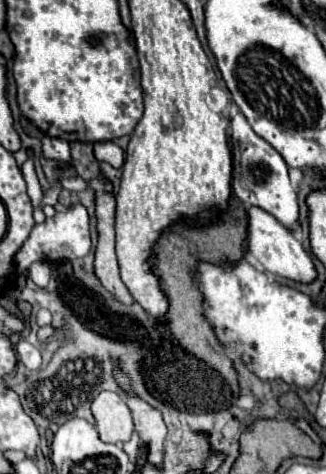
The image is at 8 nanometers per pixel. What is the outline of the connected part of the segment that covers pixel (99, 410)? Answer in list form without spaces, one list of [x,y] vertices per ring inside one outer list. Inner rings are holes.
[[[113,391],[99,393],[91,403],[91,411],[93,411],[95,427],[101,441],[121,445],[131,439],[133,435],[131,411],[125,399],[119,397],[119,393],[113,393]]]

